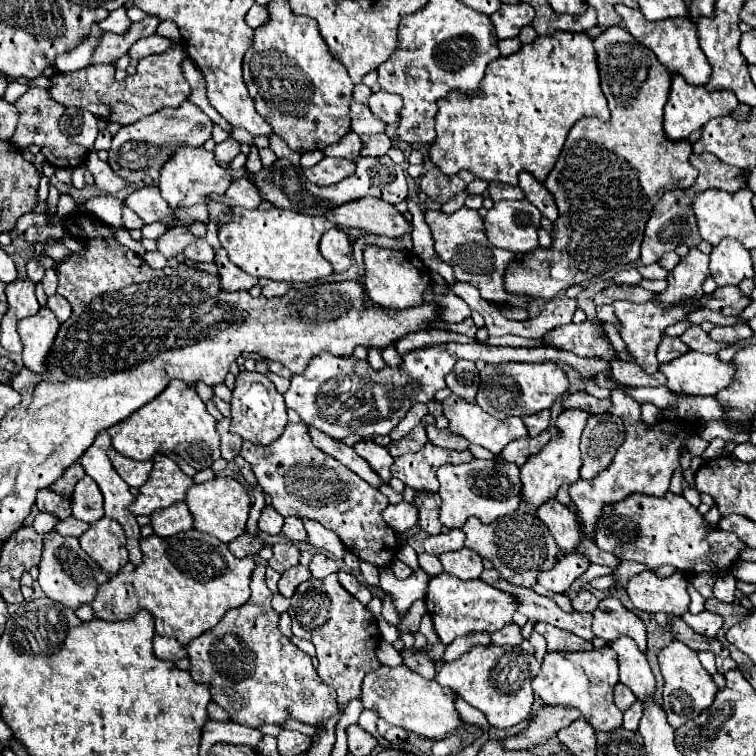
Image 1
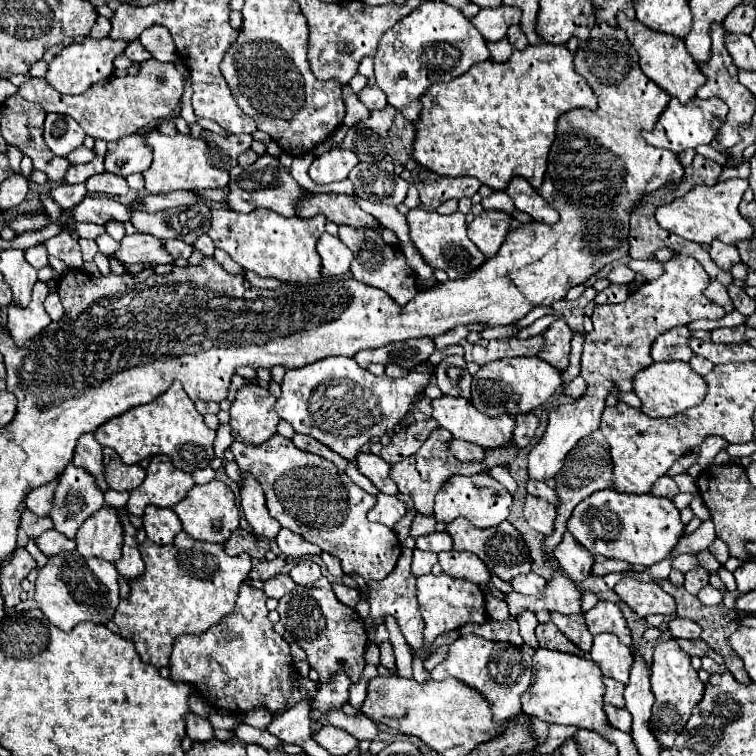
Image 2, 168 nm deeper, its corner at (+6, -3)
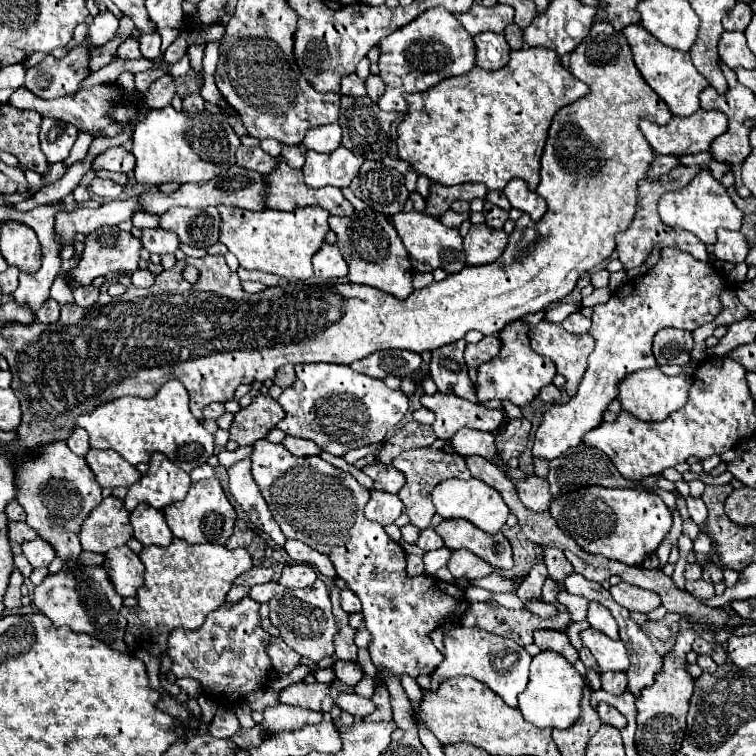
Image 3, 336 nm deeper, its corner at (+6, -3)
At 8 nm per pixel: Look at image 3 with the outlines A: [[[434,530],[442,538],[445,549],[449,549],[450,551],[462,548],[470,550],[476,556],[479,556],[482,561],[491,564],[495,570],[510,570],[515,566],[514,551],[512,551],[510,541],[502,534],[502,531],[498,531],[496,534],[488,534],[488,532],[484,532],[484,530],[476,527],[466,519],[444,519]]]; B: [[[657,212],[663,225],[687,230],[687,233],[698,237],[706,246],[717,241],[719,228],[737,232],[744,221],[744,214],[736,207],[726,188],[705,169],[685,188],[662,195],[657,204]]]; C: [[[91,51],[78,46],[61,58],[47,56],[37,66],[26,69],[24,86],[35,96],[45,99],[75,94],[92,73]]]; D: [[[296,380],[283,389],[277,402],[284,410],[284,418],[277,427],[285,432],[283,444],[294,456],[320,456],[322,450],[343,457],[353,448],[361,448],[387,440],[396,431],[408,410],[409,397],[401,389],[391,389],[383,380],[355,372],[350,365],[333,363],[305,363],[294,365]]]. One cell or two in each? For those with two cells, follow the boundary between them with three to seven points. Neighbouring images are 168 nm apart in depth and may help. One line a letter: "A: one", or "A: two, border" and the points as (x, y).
A: one
B: one
C: one
D: two, border (287, 435), (311, 440), (322, 449)

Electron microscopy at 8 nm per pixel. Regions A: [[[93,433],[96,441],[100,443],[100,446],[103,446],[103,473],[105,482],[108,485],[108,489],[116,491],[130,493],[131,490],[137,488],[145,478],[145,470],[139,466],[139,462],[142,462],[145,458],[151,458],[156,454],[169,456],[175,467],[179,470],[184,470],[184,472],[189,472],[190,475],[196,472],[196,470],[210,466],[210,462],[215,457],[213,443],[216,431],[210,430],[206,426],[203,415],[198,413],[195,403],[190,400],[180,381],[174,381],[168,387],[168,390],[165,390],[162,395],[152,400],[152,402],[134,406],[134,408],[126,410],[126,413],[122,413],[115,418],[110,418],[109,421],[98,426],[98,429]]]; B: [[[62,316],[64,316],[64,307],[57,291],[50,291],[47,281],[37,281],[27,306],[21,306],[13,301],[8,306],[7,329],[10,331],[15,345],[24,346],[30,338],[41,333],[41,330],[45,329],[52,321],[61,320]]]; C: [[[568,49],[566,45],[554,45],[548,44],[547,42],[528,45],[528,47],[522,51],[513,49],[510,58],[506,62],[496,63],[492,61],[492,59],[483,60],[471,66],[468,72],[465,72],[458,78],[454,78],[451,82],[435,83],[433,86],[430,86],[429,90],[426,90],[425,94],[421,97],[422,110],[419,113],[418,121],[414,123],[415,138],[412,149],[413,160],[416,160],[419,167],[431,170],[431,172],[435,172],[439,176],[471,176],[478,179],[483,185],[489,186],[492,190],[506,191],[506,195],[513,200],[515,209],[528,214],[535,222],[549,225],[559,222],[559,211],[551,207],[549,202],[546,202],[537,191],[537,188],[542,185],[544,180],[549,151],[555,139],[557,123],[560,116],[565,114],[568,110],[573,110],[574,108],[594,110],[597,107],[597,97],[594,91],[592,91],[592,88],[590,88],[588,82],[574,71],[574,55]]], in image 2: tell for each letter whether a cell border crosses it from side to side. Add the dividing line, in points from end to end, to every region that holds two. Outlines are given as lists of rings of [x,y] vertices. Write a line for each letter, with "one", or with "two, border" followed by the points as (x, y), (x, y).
A: two, border (103, 447), (111, 447), (125, 463), (138, 464)
B: two, border (51, 291), (43, 301), (43, 308), (52, 320)
C: two, border (536, 189), (523, 177), (517, 175), (507, 184), (505, 190)

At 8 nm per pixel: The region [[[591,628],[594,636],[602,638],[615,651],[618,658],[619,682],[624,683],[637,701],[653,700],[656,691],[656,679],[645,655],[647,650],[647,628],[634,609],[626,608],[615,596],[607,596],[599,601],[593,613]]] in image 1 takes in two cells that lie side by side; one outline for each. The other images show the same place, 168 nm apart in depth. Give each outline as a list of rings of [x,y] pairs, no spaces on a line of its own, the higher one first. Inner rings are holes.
[[[607,596],[599,601],[593,613],[591,628],[594,636],[606,643],[618,637],[627,636],[633,639],[640,651],[647,650],[647,628],[634,609],[626,608],[615,596]]]
[[[627,636],[612,640],[609,647],[618,658],[619,682],[624,683],[637,701],[653,700],[656,691],[656,679],[650,668],[645,652]]]

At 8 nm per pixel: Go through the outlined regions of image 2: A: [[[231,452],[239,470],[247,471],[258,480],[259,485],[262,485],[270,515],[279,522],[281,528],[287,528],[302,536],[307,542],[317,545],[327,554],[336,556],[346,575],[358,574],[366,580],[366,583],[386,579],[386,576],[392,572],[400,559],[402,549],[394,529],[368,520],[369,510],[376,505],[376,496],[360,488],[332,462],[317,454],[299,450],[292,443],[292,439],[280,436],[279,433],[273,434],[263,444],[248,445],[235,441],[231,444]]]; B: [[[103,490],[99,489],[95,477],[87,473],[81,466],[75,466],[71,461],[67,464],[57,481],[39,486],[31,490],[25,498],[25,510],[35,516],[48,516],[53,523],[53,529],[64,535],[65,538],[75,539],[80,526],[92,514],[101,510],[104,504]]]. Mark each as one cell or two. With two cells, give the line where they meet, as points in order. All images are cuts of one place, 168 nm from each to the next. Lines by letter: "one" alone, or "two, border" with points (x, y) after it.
A: one
B: two, border (57, 481), (53, 489), (53, 497), (48, 515)

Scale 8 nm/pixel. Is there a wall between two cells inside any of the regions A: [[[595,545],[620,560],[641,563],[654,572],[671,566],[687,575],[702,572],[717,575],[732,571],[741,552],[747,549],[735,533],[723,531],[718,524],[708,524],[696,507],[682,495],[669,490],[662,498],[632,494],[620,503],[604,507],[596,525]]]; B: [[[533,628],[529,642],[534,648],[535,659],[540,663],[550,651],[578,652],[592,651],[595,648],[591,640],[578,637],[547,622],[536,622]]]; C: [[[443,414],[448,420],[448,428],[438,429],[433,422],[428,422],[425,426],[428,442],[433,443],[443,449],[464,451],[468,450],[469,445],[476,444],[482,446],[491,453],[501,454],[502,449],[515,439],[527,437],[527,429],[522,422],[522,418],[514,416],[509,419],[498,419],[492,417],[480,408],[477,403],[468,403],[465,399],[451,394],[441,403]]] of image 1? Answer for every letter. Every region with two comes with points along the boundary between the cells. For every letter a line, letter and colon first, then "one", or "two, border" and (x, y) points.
A: one
B: two, border (533, 632), (538, 633), (546, 641), (547, 651)
C: two, border (447, 429), (459, 435), (471, 443)

